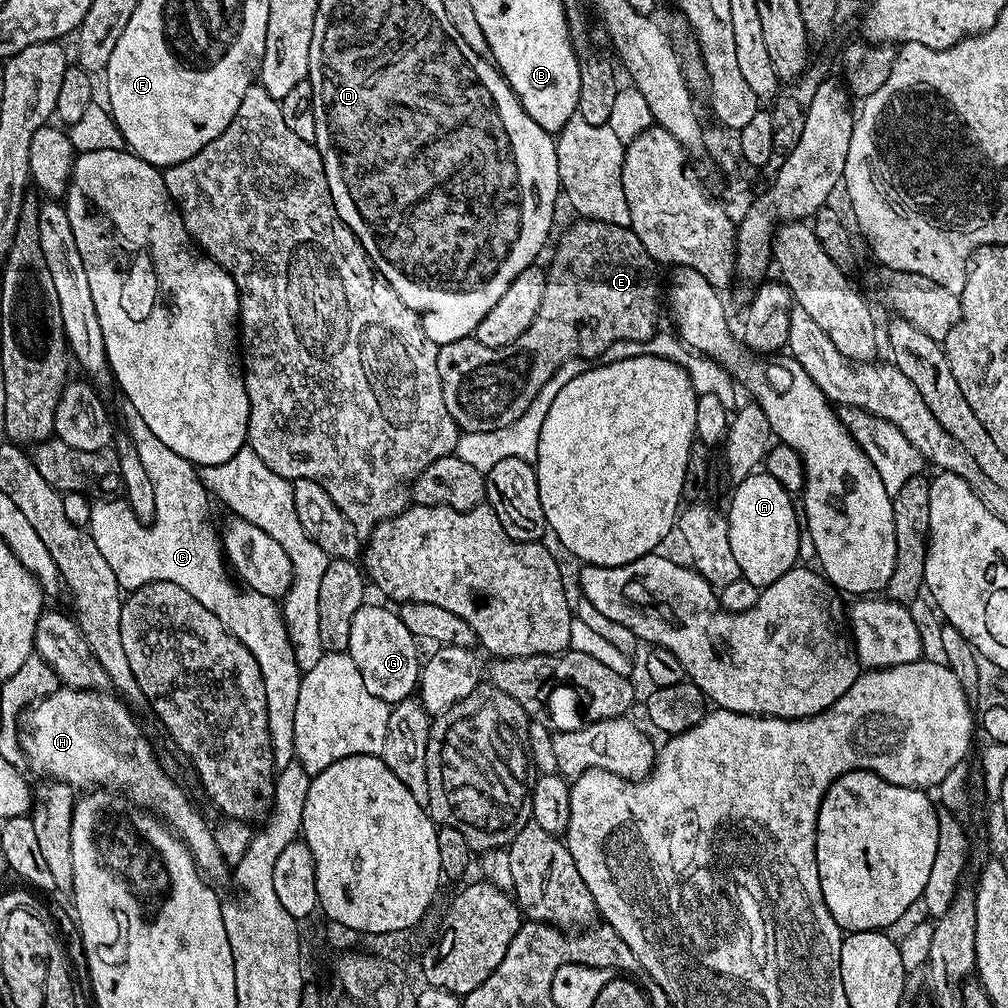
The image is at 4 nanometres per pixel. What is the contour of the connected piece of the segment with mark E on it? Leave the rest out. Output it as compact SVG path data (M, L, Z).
M576 218L573 221L573 224L561 234L560 241L556 244L556 253L552 256L552 265L547 265L546 268L546 283L542 290L542 306L525 332L518 334L518 338L514 338L514 342L510 342L501 348L482 346L482 342L478 342L472 336L462 338L458 342L441 344L437 347L438 378L442 382L442 398L446 402L446 410L450 410L450 418L454 418L454 422L459 426L461 432L502 430L502 426L510 426L510 422L518 419L530 406L530 402L534 402L534 398L538 398L538 390L542 390L542 386L546 386L546 382L550 382L550 378L554 378L554 374L558 370L558 366L562 366L562 362L573 358L592 362L603 357L604 352L610 350L610 346L614 346L614 342L619 340L648 340L656 335L658 331L656 323L660 320L660 308L662 312L662 284L661 281L660 284L656 281L657 261L652 259L652 255L646 250L646 246L642 246L638 234L634 234L631 226L623 228L610 222L583 218Z

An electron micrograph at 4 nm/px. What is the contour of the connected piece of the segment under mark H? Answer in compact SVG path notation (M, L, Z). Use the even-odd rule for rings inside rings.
M60 686L56 692L37 700L19 718L20 748L24 751L27 767L41 772L41 777L71 784L76 790L88 790L93 786L111 786L116 790L126 790L131 803L141 809L151 810L184 841L192 852L192 857L196 859L196 867L205 877L222 875L226 871L226 865L223 854L218 850L213 825L204 821L203 816L188 801L187 794L164 773L151 742L144 737L143 730L136 725L128 711L129 705L111 691Z

